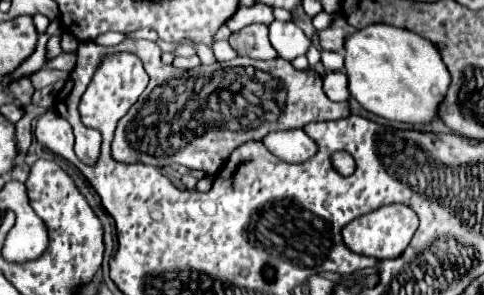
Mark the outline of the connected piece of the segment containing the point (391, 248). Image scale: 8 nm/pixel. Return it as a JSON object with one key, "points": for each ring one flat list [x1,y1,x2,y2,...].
{"points":[[389,204,389,206,381,206,375,212,369,212,361,218,355,218,351,224,347,224,343,228,343,240,345,244,359,254,377,258,377,260,385,260,385,258,397,258,409,244,409,240,413,238,415,230,417,230,417,214,405,206,405,204]]}

